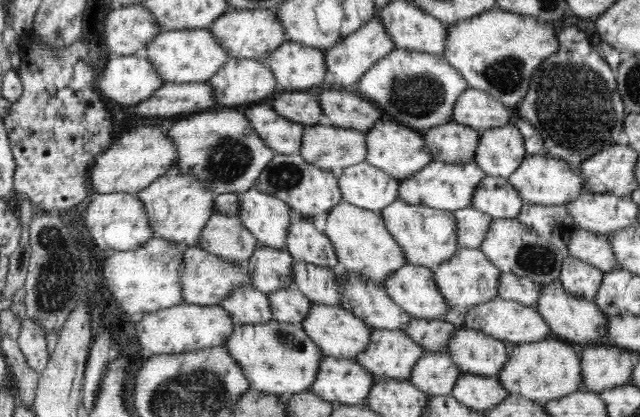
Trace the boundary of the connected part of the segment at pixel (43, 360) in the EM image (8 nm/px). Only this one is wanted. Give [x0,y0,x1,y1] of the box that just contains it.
[16,318,50,375]

